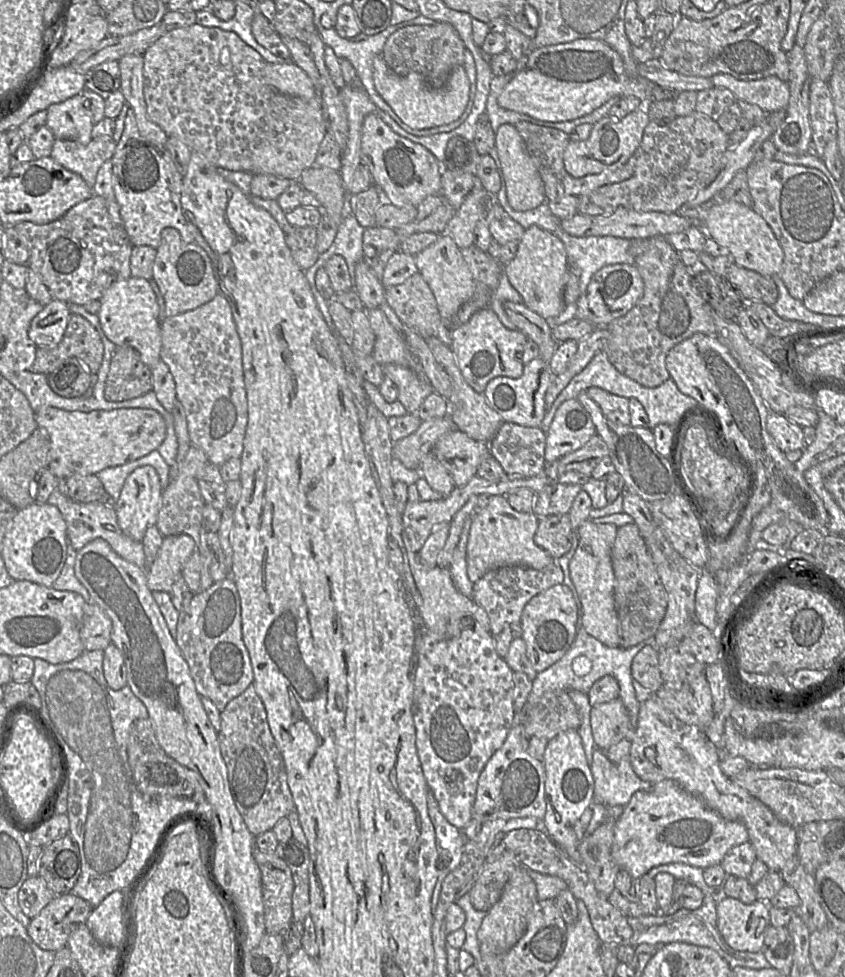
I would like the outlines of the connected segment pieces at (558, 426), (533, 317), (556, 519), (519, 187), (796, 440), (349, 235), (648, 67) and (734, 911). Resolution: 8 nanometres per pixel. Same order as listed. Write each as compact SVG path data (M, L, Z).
M578 399L564 401L558 407L546 433L546 463L553 463L580 449L595 434L597 433L591 416Z
M506 301L504 310L517 329L539 347L539 357L549 363L559 342L551 333L550 320L546 320L523 303Z
M568 513L545 516L539 518L534 542L554 560L557 560L570 550L572 533L573 529Z
M513 124L501 125L495 133L495 147L501 164L509 205L517 211L532 210L546 201L545 187L540 173L526 150L525 143Z
M770 412L766 426L777 446L783 451L802 450L804 443L803 427L790 421L783 413Z
M347 213L340 223L332 245L319 255L316 262L304 271L310 287L315 286L315 275L318 269L324 267L326 261L333 255L341 255L346 260L350 277L355 289L355 268L363 259L363 233L366 228L360 225L352 213Z
M658 58L638 63L637 71L642 77L652 81L655 85L678 92L687 90L701 91L714 87L710 78L687 76L670 70Z
M725 897L717 903L717 927L730 947L737 951L762 951L770 924L770 905L756 900L745 904Z

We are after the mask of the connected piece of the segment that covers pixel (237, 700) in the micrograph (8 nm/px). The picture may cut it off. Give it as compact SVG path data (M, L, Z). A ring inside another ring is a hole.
M254 685L233 698L221 711L218 741L227 767L228 784L235 806L248 830L254 835L272 830L283 817L295 810L281 752L271 733L265 706Z

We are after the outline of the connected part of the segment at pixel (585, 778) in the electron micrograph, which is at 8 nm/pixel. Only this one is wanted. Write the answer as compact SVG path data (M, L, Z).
M570 729L552 738L545 748L541 761L545 769L544 794L546 804L541 825L571 862L576 863L577 867L583 867L577 852L579 839L575 834L574 825L593 802L594 779L578 731Z

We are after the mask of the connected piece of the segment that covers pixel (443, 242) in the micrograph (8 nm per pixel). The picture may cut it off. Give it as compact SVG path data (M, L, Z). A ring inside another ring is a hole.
M446 232L438 234L440 236L433 244L413 256L418 273L423 276L434 294L441 318L452 327L457 312L472 297L475 282L460 248L451 235Z

